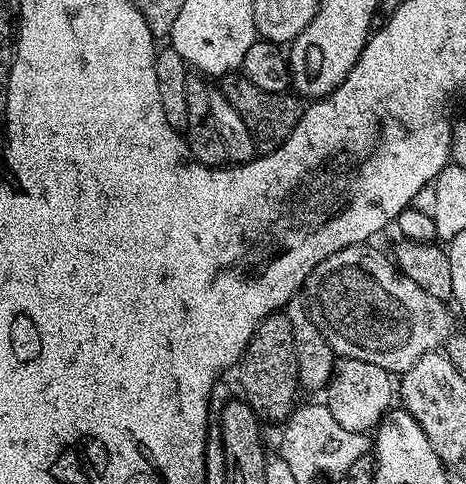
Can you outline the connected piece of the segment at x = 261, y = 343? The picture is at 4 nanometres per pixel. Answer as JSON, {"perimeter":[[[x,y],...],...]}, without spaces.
{"perimeter":[[[285,312],[270,313],[256,327],[248,347],[242,352],[242,360],[237,366],[238,381],[242,384],[241,396],[252,407],[252,411],[263,422],[285,422],[293,412],[296,402],[299,400],[300,386],[298,384],[298,356],[296,355],[296,342],[292,339],[292,323],[288,323]]]}

